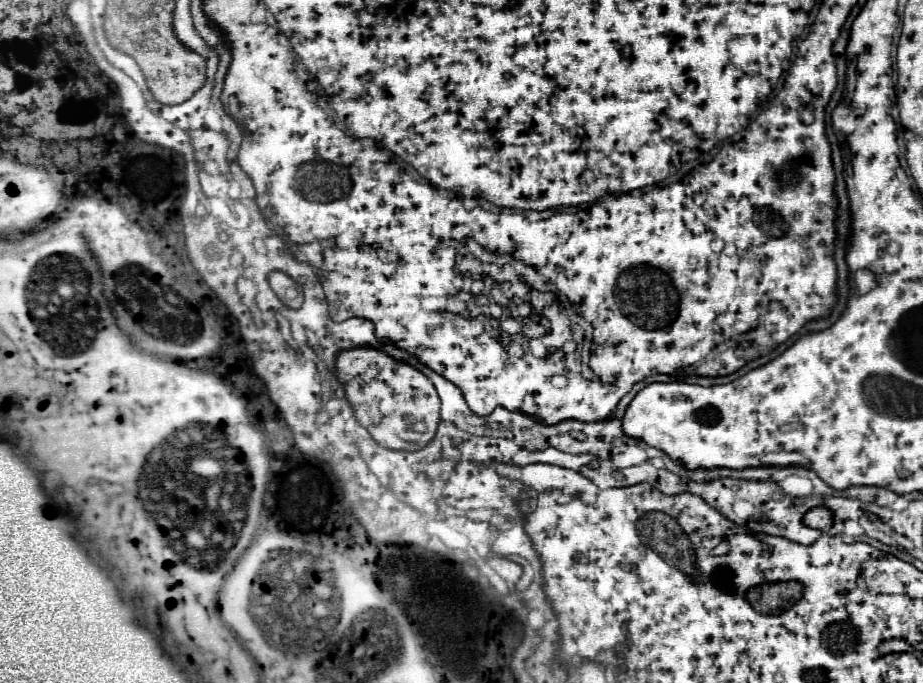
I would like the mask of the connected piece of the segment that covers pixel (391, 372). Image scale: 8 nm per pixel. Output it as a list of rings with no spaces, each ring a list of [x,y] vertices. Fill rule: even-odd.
[[[359,347],[337,355],[335,375],[345,383],[345,393],[355,409],[357,421],[367,427],[381,447],[417,451],[435,437],[441,401],[433,383],[421,371],[407,363],[397,363],[373,347]]]

